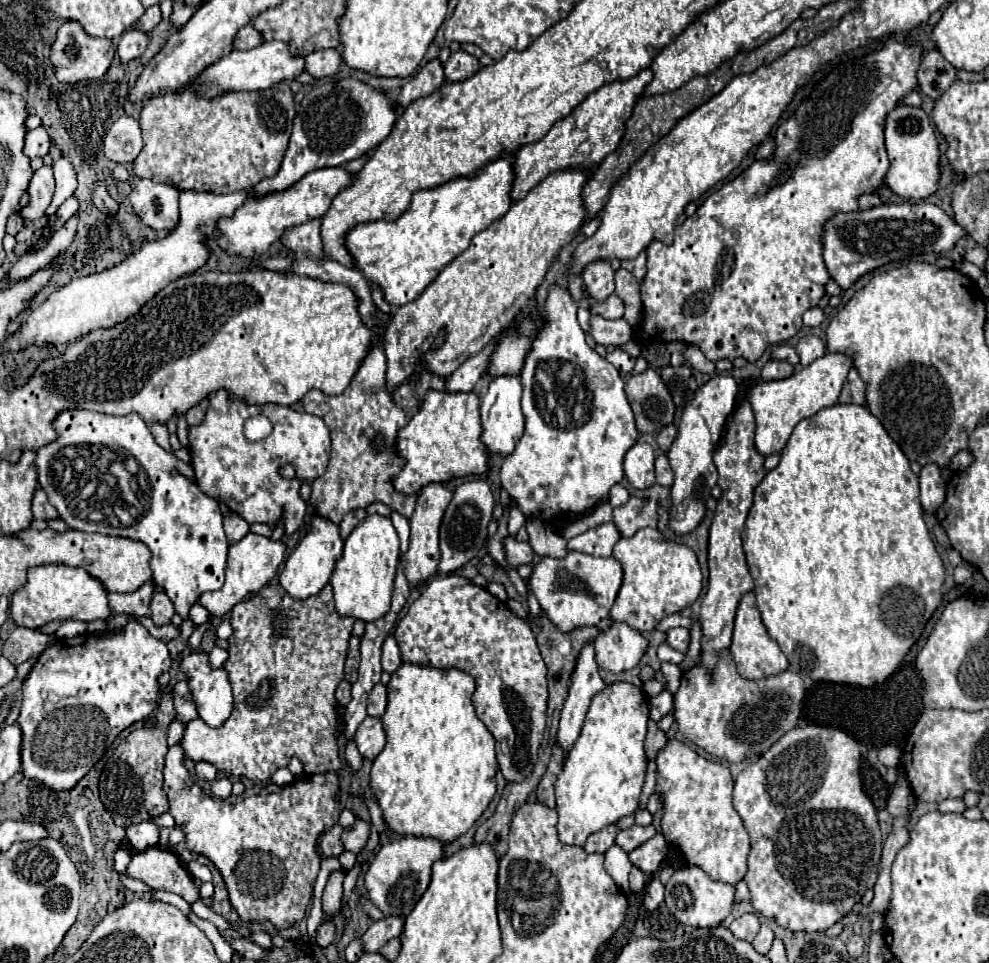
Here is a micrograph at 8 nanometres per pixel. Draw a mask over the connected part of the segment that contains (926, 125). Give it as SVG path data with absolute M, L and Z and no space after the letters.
M898 105L886 119L886 149L890 157L890 171L888 171L888 187L904 197L904 199L926 199L936 193L942 175L942 153L936 127L924 109Z

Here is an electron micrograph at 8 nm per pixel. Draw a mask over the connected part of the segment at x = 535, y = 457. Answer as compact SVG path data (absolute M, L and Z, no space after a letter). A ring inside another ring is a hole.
M560 283L550 287L548 301L544 305L544 325L532 341L532 349L526 355L520 377L524 385L522 411L526 429L516 443L514 453L504 459L500 469L502 487L512 499L516 499L516 505L528 519L550 521L554 517L584 515L598 503L606 501L610 487L620 483L624 477L624 455L636 443L638 429L620 373L584 341L584 331L576 321L576 303ZM564 361L572 361L576 365L576 371L570 377L560 375Z

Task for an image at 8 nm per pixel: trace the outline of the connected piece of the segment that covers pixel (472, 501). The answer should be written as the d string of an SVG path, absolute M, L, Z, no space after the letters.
M470 481L456 487L454 497L440 525L440 553L442 553L442 559L438 565L440 573L452 573L478 555L478 551L486 541L486 527L492 519L492 509L494 509L494 499L492 499L490 487L484 481Z

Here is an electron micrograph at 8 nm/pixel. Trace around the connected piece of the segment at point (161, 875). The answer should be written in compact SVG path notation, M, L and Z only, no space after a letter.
M152 847L132 857L126 875L144 881L152 889L164 889L184 897L190 905L200 899L198 887L194 885L188 871L182 867L172 851Z

